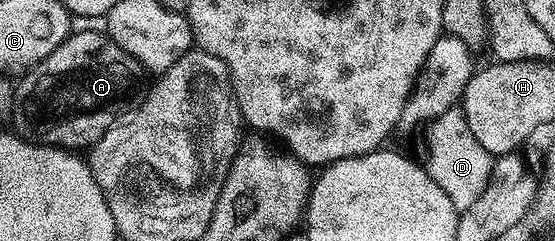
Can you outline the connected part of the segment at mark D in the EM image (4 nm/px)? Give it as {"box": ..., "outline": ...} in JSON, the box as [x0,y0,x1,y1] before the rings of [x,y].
{"box":[424,106,495,213],"outline":[[[461,106],[448,109],[448,113],[440,113],[440,117],[429,124],[427,131],[430,132],[426,135],[426,151],[430,154],[430,160],[425,160],[424,166],[430,172],[432,181],[436,181],[436,185],[448,193],[452,205],[460,213],[484,193],[494,168],[495,156],[484,149],[476,137],[472,137],[472,129],[468,129],[468,121]]]}

